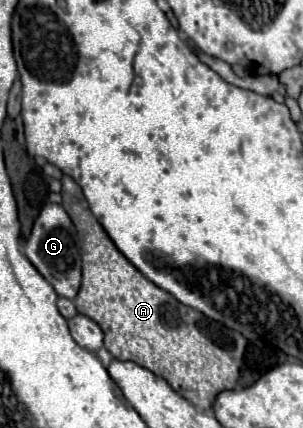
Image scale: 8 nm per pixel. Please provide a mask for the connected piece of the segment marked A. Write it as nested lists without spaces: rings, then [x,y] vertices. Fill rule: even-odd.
[[[71,182],[63,188],[63,206],[77,226],[83,252],[83,282],[75,298],[79,314],[95,320],[105,332],[105,348],[117,360],[133,360],[139,366],[167,380],[167,384],[195,404],[199,410],[211,410],[215,396],[221,390],[233,390],[239,380],[241,360],[247,340],[203,316],[197,310],[183,306],[163,288],[147,280],[111,242],[103,226],[91,214],[79,188]]]

